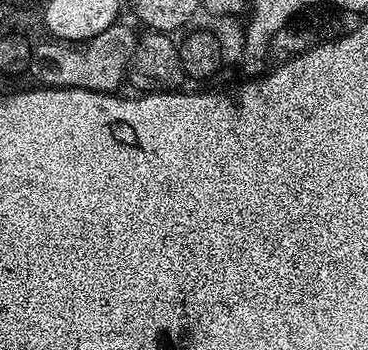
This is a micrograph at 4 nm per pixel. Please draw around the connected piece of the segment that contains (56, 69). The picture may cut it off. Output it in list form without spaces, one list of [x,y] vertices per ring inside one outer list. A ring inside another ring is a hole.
[[[115,23],[107,31],[99,31],[86,41],[68,41],[62,37],[52,36],[50,41],[38,46],[35,63],[40,70],[41,80],[53,82],[59,88],[74,89],[77,85],[86,85],[98,95],[109,95],[122,84],[126,84],[131,67],[131,55],[135,55],[138,34],[133,33],[129,25]]]

